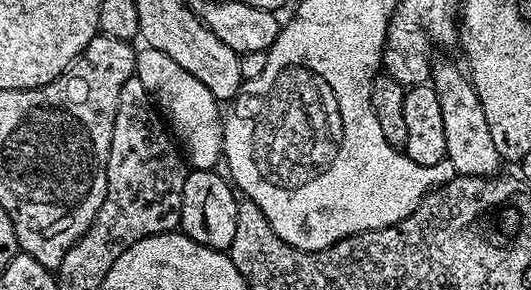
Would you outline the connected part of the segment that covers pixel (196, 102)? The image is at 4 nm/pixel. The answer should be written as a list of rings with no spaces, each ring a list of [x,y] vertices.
[[[148,46],[142,49],[142,52],[140,49],[136,53],[135,75],[152,96],[154,105],[167,117],[168,127],[179,137],[188,167],[198,172],[213,170],[217,160],[222,159],[225,146],[222,105],[211,94],[211,90],[207,90],[207,86],[203,86],[199,78],[187,74],[187,70],[183,70],[183,66],[175,62],[175,58],[167,58],[163,50]]]

